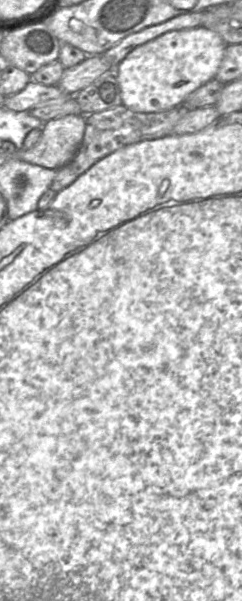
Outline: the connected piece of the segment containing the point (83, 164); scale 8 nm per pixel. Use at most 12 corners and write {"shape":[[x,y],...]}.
{"shape":[[119,105],[85,116],[58,193],[122,147],[173,134],[187,110],[139,113]]}

